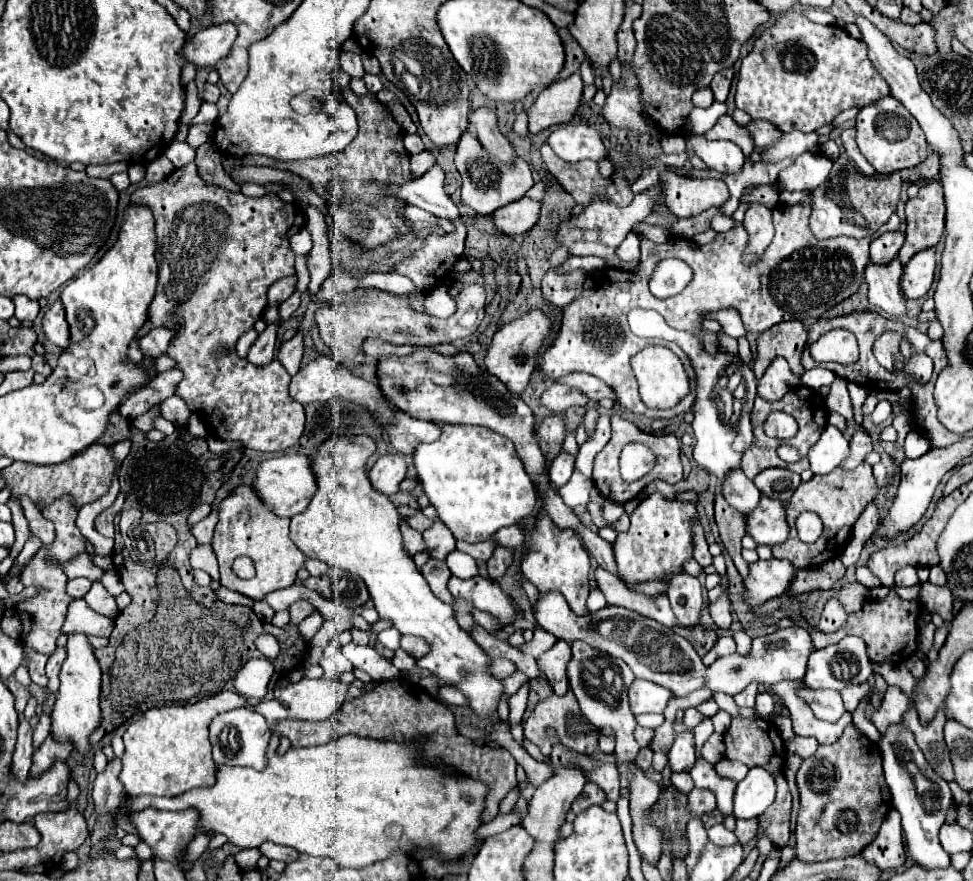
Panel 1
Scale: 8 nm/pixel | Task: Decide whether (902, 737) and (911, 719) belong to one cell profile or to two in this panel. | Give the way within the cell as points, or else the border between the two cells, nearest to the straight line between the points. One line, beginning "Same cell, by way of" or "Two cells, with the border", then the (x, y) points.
Two cells, with the border (903, 721), (909, 727), (909, 730), (913, 731), (915, 740), (931, 768), (949, 783)

